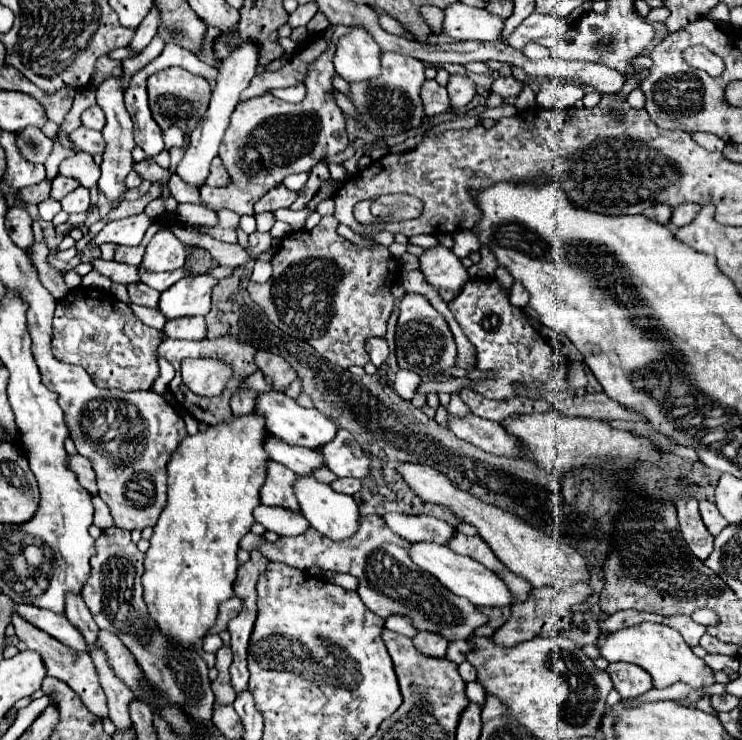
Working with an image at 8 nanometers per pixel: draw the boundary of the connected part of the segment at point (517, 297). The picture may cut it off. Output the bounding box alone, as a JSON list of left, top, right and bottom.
[510,284,528,308]

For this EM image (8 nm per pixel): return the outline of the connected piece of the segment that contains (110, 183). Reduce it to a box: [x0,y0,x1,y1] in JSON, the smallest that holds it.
[96,78,136,204]

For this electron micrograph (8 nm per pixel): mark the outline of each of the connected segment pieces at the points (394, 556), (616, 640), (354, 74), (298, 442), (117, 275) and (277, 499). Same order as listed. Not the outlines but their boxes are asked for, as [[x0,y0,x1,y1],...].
[[240,516,488,642],[598,622,716,688],[334,26,380,82],[256,392,338,450],[92,260,140,286],[260,462,298,512]]

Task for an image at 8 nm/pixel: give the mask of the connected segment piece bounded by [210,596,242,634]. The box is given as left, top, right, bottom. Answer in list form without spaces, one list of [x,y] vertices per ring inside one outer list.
[[[236,596],[230,598],[230,600],[226,600],[226,602],[222,602],[220,612],[218,612],[218,622],[210,628],[210,632],[212,634],[220,634],[222,630],[226,630],[226,624],[240,612],[240,606],[242,606],[242,602]]]

